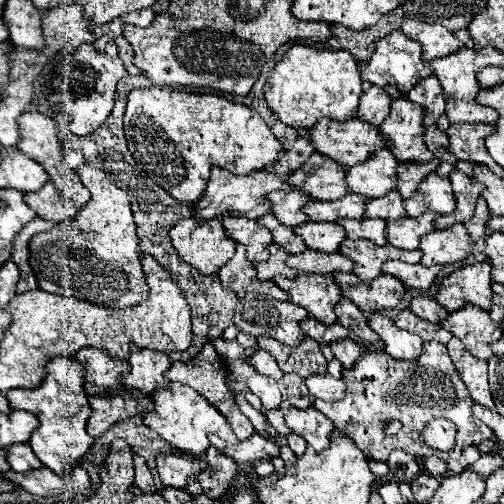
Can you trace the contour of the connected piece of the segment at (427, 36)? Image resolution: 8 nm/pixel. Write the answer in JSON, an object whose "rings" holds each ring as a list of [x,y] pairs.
{"rings":[[[406,18],[402,22],[400,30],[408,38],[420,42],[426,62],[432,58],[444,58],[448,54],[454,54],[464,46],[460,40],[456,40],[456,36],[448,28],[444,28],[440,24],[430,24],[430,22]]]}

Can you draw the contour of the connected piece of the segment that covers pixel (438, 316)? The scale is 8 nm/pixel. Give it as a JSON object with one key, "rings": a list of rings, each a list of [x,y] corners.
{"rings":[[[416,296],[416,298],[412,298],[410,304],[408,304],[408,308],[410,308],[416,316],[420,316],[420,318],[432,322],[432,324],[438,324],[438,322],[448,314],[448,312],[446,312],[434,298],[430,298],[430,296]]]}

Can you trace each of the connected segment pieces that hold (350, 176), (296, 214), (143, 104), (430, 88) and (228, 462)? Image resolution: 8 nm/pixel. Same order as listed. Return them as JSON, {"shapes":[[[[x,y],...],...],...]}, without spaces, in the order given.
{"shapes":[[[[376,150],[368,162],[346,168],[346,186],[352,194],[364,194],[364,198],[380,198],[396,188],[398,160],[390,150]]],[[[278,190],[278,192],[272,192],[268,198],[272,198],[272,214],[284,226],[294,228],[294,226],[308,220],[308,216],[304,216],[304,212],[302,212],[302,206],[310,198],[304,192],[300,192],[300,190]]],[[[170,86],[138,88],[130,92],[124,114],[124,134],[136,164],[176,200],[190,204],[202,198],[212,166],[222,166],[238,176],[246,176],[272,166],[282,152],[282,144],[276,140],[256,110],[244,104],[234,104],[216,94],[194,94],[172,90]]],[[[428,76],[422,82],[418,82],[410,92],[408,100],[414,104],[420,104],[424,108],[424,126],[432,126],[438,122],[438,118],[444,114],[444,94],[438,84],[436,76]]],[[[210,446],[206,452],[206,464],[208,468],[200,472],[198,482],[208,498],[218,500],[218,496],[222,496],[230,488],[230,482],[236,478],[238,466],[232,462],[232,458],[226,458],[214,446]]]]}

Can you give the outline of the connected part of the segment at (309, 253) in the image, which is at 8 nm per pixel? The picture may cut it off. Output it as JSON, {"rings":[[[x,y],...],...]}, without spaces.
{"rings":[[[304,250],[300,254],[290,256],[288,266],[308,274],[334,274],[334,272],[352,272],[354,262],[340,252],[320,254],[316,250]]]}

